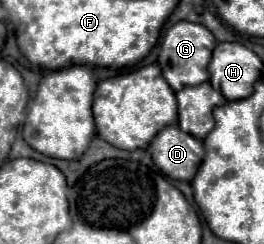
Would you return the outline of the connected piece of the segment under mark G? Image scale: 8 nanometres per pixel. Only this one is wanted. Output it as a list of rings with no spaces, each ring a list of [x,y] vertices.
[[[187,20],[177,22],[175,26],[171,26],[165,32],[163,42],[161,42],[159,66],[163,70],[165,80],[169,82],[169,86],[175,92],[179,92],[179,88],[183,88],[183,86],[195,86],[195,84],[201,84],[201,82],[209,80],[207,66],[209,66],[211,52],[215,48],[215,44],[217,44],[215,36],[205,26],[195,24],[195,22],[187,22]]]

